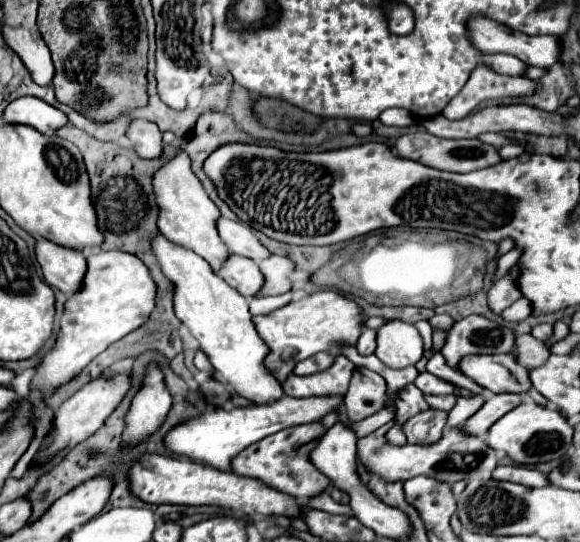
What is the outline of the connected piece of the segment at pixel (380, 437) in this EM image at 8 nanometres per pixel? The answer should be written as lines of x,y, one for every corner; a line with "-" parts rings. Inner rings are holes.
380,427
374,433
358,439
358,455
366,469
372,473
380,473
380,477
390,481
406,481
416,475
428,475
446,483
456,483
460,479
488,479
496,469
496,451
486,443
484,437
468,435
462,427
452,427
442,433
442,439
430,445
388,445
384,433
388,427

